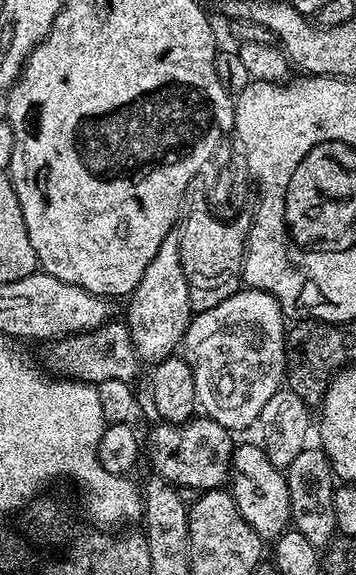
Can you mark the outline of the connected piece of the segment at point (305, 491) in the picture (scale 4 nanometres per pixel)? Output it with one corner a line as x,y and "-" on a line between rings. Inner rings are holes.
307,446
286,469
290,490
291,527
313,544
317,550
337,539
338,529
334,518
334,494
338,487
337,477
332,470
328,455
319,446

